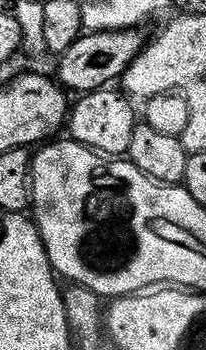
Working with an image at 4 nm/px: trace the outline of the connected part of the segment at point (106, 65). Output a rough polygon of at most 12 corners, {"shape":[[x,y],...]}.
{"shape":[[140,26],[84,32],[56,78],[84,93],[124,74],[147,42]]}

